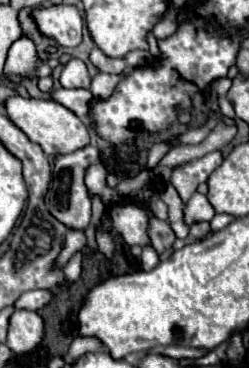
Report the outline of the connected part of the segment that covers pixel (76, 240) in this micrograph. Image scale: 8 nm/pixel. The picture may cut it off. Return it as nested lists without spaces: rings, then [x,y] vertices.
[[[70,230],[70,232],[66,234],[64,246],[62,246],[62,250],[60,250],[60,254],[58,254],[54,266],[56,266],[56,268],[64,268],[64,266],[68,264],[68,260],[70,260],[76,252],[80,252],[84,246],[86,246],[86,236],[84,236],[84,232]]]

